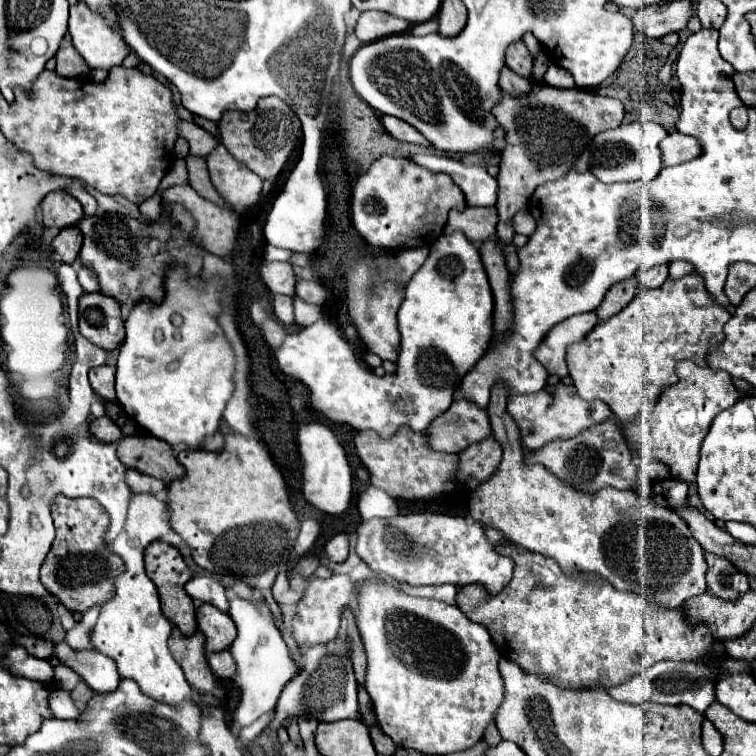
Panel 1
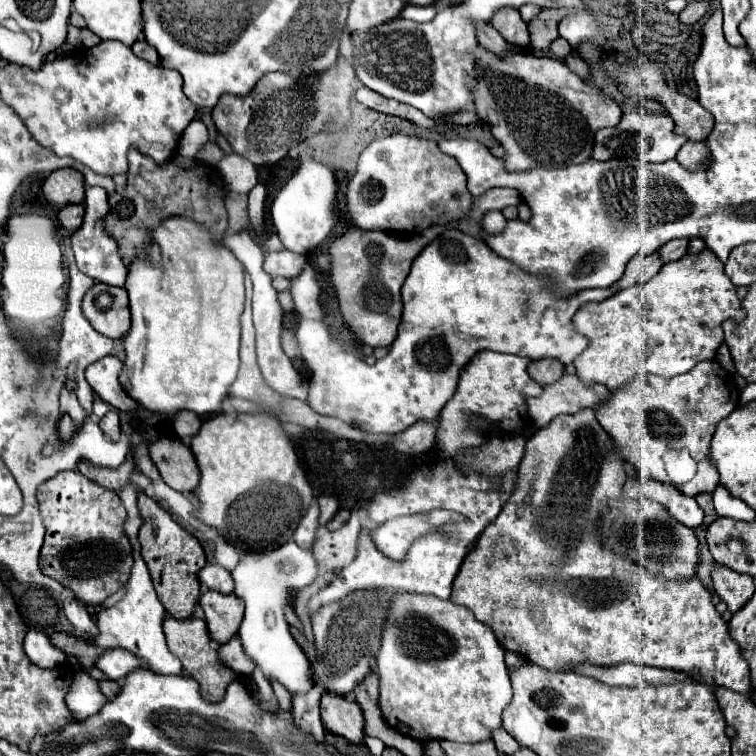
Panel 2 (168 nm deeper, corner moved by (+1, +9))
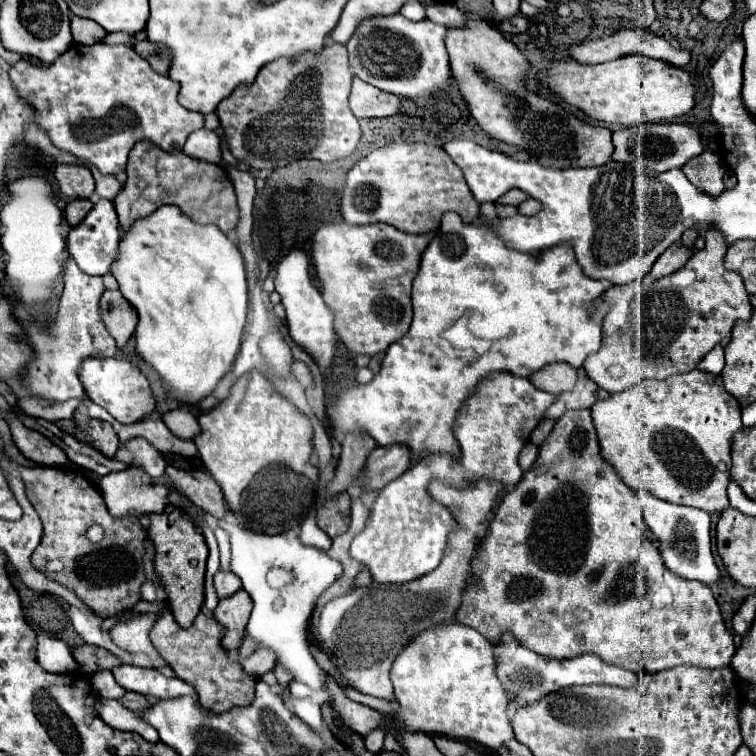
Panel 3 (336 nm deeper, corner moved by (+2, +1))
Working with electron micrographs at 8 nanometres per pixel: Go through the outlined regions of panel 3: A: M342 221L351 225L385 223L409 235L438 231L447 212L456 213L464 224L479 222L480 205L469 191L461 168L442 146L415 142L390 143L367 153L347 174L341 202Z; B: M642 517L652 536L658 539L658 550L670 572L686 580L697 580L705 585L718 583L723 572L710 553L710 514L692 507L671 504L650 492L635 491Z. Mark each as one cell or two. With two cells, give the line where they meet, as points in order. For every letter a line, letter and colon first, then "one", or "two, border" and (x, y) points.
A: one
B: one

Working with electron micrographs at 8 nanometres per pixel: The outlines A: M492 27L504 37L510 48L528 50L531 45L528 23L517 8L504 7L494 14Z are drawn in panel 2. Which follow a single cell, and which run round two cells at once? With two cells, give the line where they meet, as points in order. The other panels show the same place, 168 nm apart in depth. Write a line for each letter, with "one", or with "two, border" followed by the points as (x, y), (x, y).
A: one

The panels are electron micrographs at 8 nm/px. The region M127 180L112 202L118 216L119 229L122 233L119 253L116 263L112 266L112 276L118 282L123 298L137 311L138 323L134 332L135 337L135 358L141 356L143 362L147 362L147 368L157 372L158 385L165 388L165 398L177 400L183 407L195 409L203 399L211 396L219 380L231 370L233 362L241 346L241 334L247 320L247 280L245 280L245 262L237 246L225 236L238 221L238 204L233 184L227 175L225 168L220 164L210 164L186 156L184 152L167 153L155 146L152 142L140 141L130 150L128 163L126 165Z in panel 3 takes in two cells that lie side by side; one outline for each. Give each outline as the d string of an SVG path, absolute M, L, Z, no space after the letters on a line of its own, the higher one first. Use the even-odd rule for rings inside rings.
M140 141L130 150L128 155L128 163L126 165L127 180L122 186L112 202L118 216L120 233L128 232L137 220L153 215L157 208L166 205L174 205L179 208L185 216L188 216L195 223L201 225L213 224L223 232L228 234L238 221L238 204L233 184L227 175L225 168L220 164L210 164L196 160L195 158L186 156L184 152L167 153L161 148L155 146L152 142Z
M166 205L157 208L153 215L137 220L128 232L122 233L118 257L116 263L112 266L112 276L117 280L118 290L120 290L123 298L138 314L138 323L134 332L135 341L137 341L135 358L141 356L141 360L147 362L147 368L152 368L157 372L158 385L161 384L165 388L165 398L172 398L181 403L183 407L195 409L199 402L213 394L219 380L231 370L235 358L238 358L237 352L240 351L239 346L242 344L241 334L243 334L243 326L245 326L245 320L247 320L247 280L245 280L245 262L243 262L241 252L217 226L195 223L191 218L185 216L179 208L174 207L174 205Z

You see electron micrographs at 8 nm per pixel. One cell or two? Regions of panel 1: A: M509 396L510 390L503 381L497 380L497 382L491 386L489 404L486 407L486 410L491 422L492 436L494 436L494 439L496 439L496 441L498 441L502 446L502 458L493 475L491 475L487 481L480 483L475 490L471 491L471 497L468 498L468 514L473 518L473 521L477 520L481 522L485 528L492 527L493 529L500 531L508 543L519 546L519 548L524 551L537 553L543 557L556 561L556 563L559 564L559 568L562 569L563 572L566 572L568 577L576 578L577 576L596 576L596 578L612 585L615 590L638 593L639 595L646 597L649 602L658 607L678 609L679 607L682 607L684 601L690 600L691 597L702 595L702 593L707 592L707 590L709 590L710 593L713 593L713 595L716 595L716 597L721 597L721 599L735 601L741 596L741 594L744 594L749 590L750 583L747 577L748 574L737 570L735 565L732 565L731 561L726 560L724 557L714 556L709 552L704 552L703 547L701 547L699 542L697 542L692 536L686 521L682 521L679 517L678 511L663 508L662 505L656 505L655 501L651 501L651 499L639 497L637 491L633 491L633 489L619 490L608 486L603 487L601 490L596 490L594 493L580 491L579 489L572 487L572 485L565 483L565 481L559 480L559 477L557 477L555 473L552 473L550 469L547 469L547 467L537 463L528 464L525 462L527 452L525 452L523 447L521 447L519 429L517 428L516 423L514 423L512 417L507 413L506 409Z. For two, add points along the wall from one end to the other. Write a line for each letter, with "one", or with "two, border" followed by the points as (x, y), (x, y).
A: two, border (704, 552), (703, 556), (707, 566), (705, 584), (708, 589)

